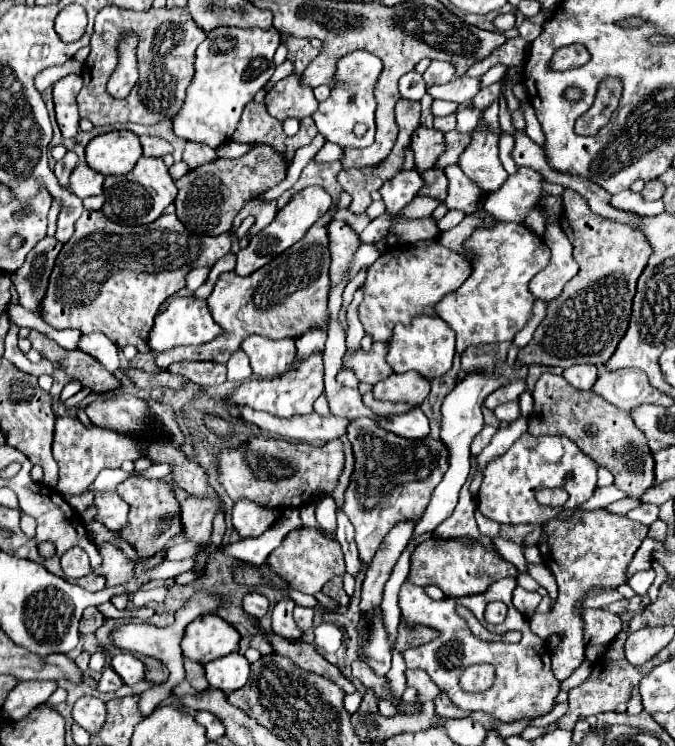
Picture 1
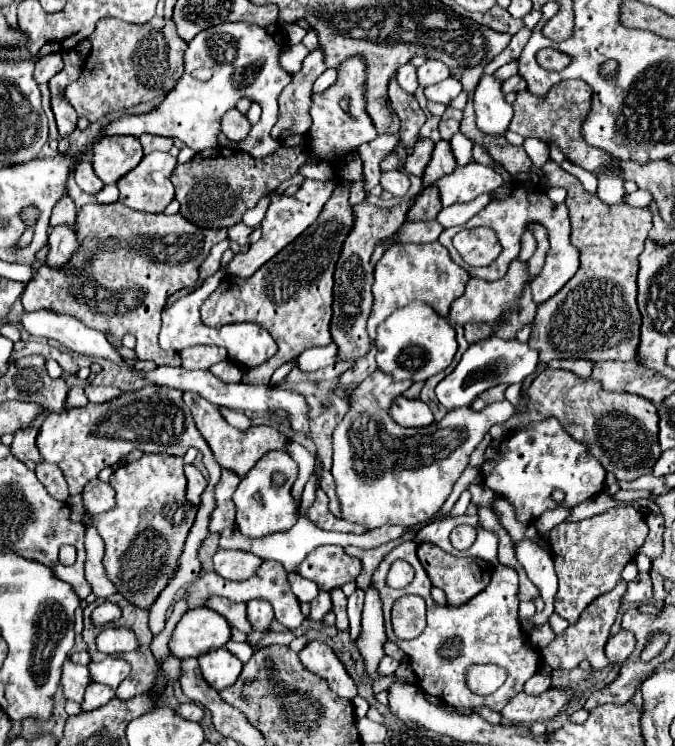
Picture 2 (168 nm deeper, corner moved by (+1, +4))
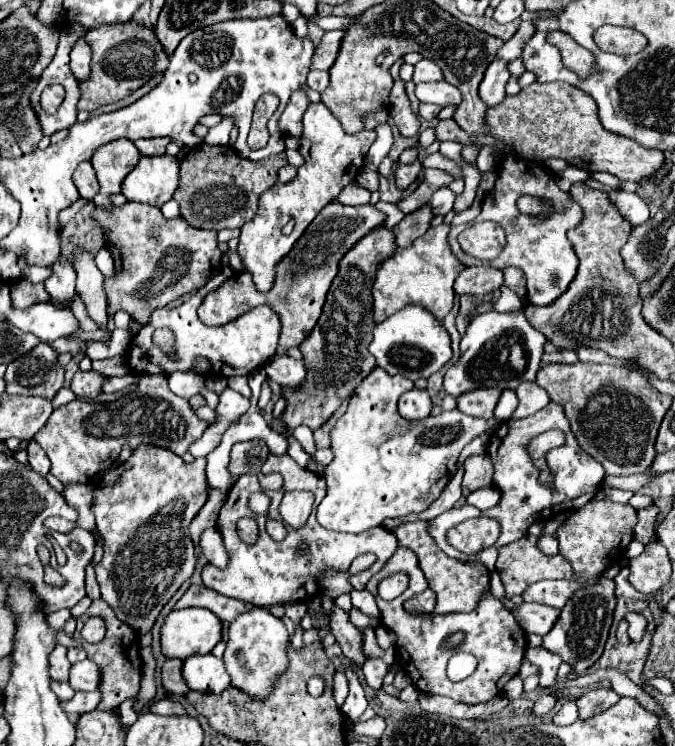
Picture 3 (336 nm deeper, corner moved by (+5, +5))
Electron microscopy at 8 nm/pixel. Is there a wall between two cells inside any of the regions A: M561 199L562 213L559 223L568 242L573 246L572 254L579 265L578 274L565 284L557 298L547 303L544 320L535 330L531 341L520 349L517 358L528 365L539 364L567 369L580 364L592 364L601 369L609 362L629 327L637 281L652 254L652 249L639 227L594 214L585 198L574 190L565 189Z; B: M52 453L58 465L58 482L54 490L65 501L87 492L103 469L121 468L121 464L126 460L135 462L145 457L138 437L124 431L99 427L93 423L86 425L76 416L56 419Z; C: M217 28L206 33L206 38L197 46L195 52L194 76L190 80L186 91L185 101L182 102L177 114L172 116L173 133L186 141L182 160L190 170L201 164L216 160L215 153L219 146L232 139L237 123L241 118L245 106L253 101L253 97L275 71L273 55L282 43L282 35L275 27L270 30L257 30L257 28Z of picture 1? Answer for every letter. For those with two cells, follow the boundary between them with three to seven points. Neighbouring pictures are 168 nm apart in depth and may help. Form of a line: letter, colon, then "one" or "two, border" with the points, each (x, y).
A: one
B: one
C: two, border (186, 143), (206, 144), (214, 149)

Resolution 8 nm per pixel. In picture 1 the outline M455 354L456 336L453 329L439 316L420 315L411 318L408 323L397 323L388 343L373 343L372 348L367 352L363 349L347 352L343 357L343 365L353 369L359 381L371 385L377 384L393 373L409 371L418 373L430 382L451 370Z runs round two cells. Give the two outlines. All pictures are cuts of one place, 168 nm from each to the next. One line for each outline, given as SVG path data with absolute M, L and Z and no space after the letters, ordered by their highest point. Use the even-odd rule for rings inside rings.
M420 315L411 318L408 323L396 324L388 342L385 360L394 373L414 371L430 382L451 370L455 354L456 336L453 329L439 316Z
M373 343L370 351L356 349L354 352L344 354L343 365L353 369L359 381L375 385L394 373L385 360L387 350L388 343Z

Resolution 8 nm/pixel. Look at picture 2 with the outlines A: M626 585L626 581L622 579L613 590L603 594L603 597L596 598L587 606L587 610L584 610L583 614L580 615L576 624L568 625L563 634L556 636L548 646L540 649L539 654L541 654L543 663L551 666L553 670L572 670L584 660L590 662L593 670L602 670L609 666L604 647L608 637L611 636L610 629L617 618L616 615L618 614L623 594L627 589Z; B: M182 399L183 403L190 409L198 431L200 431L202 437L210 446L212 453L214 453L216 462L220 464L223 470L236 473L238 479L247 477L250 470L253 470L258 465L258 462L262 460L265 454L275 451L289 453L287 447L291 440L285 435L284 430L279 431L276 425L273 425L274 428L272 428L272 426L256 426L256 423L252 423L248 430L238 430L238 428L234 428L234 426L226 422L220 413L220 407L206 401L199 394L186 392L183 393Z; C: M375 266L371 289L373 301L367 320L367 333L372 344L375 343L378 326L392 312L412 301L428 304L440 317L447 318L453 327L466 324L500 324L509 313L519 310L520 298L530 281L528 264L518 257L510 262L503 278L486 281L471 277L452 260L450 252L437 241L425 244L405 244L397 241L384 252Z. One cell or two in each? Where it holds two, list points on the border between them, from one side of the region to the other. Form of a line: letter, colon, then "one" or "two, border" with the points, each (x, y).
A: one
B: one
C: two, border (470, 276), (464, 285), (463, 291), (449, 305), (447, 317)

